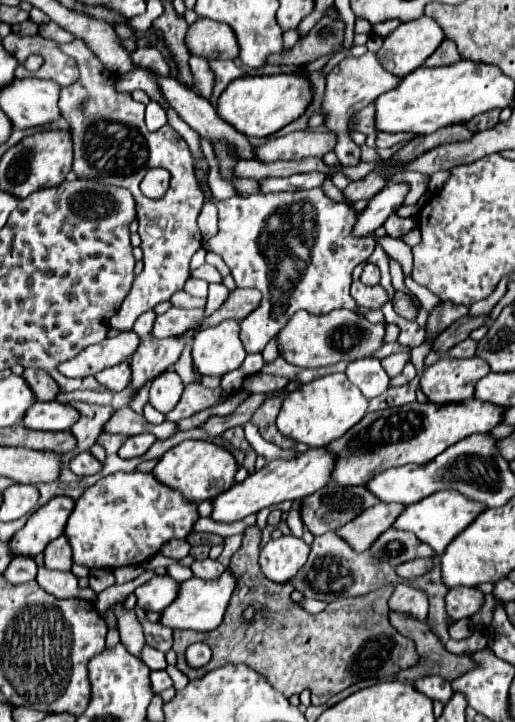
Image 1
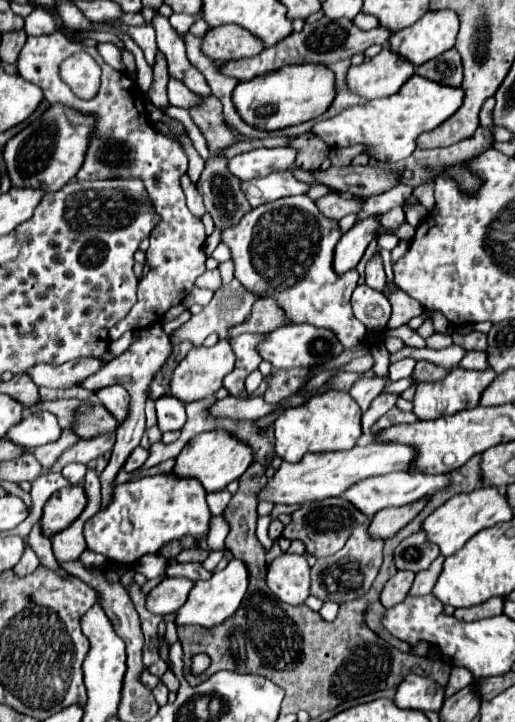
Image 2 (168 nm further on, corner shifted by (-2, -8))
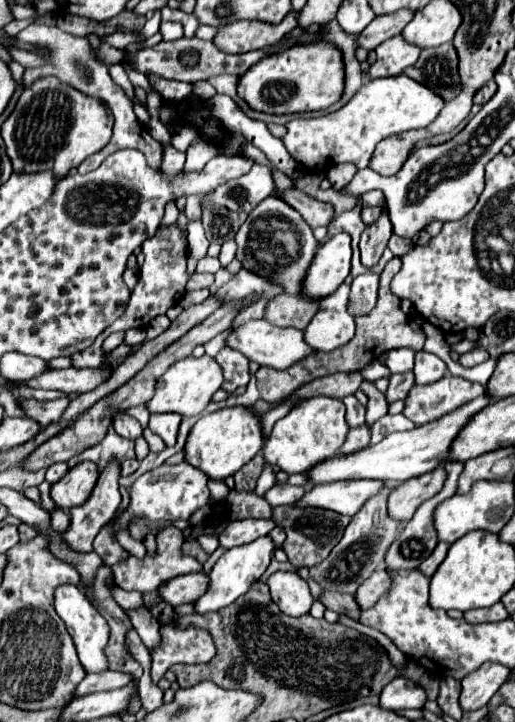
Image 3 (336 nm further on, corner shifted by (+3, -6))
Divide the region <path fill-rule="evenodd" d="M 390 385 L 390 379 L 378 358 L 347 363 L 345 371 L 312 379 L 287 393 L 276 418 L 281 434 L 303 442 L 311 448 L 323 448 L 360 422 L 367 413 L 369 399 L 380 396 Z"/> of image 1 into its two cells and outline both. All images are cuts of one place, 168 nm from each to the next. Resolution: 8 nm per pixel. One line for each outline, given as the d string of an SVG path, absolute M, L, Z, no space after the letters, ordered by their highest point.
M367 358L347 363L348 381L358 386L367 399L380 396L390 385L390 379L378 358Z
M345 371L312 379L287 393L276 418L276 426L281 434L303 442L311 448L323 448L360 422L367 413L369 399L358 386L348 381Z

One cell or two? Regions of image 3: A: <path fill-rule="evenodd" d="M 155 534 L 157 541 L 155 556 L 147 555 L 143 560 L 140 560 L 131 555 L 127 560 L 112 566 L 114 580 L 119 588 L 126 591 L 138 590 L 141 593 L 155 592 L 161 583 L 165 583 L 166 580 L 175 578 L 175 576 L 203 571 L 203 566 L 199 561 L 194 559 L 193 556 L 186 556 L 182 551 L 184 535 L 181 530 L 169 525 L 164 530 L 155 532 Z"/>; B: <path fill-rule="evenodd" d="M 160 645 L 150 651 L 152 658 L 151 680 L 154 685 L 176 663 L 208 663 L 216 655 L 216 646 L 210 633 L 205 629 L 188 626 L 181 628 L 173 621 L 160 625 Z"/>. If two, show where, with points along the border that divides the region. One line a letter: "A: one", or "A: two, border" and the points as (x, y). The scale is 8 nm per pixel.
A: one
B: one

